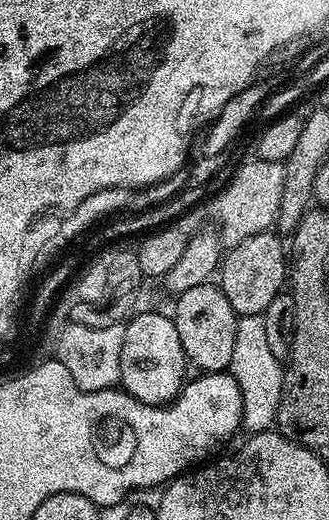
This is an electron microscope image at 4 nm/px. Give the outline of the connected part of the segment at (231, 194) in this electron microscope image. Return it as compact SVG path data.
M258 156L253 157L253 162L242 161L227 185L211 199L212 214L220 225L223 241L235 244L251 234L265 233L271 227L268 225L271 222L273 225L280 217L283 187L284 163L262 160Z

